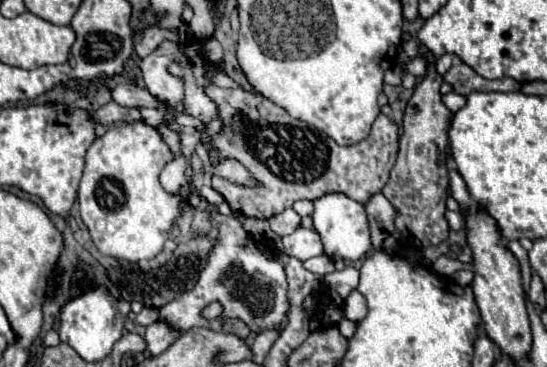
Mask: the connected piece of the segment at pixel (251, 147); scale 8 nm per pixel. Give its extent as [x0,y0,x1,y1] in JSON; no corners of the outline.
[112,83,398,219]

